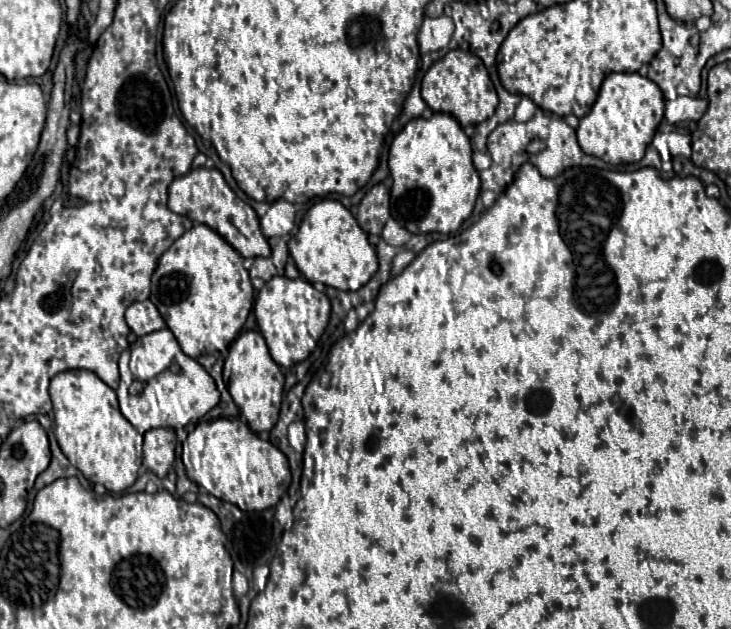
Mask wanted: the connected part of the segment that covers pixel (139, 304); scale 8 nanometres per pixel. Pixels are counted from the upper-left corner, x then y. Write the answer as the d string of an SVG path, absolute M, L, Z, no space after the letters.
M147 299L147 301L135 301L127 307L127 313L125 313L125 319L127 319L127 325L131 327L131 331L135 335L147 335L147 333L153 333L153 331L159 331L165 327L165 321L161 319L157 307Z

